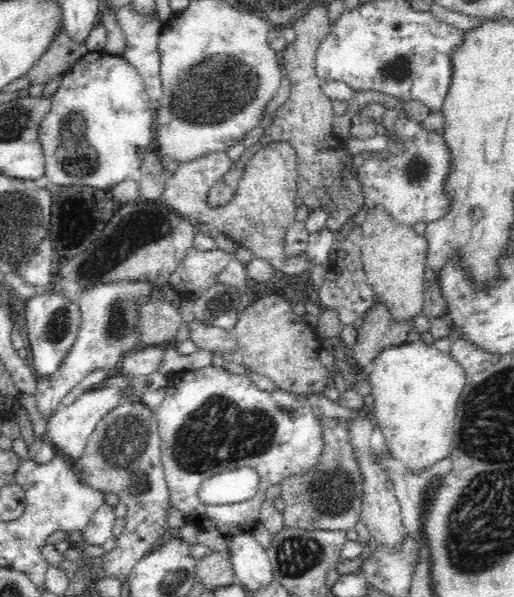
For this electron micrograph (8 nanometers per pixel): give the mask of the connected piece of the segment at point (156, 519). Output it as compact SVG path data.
M126 401L112 408L88 438L83 455L71 463L81 484L104 494L114 492L127 506L126 524L115 540L116 547L102 556L107 576L126 581L138 560L160 545L172 507L161 461L159 426L153 411L142 402Z

